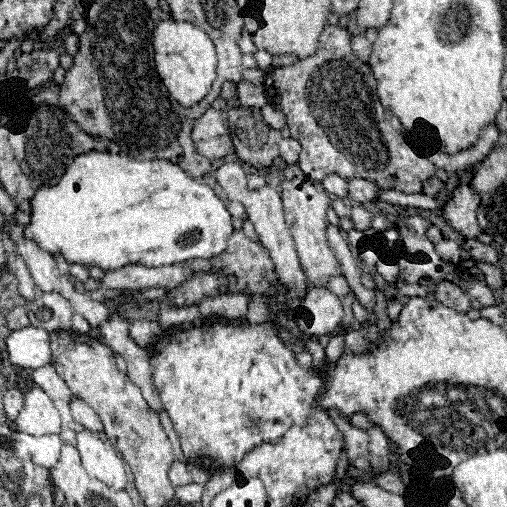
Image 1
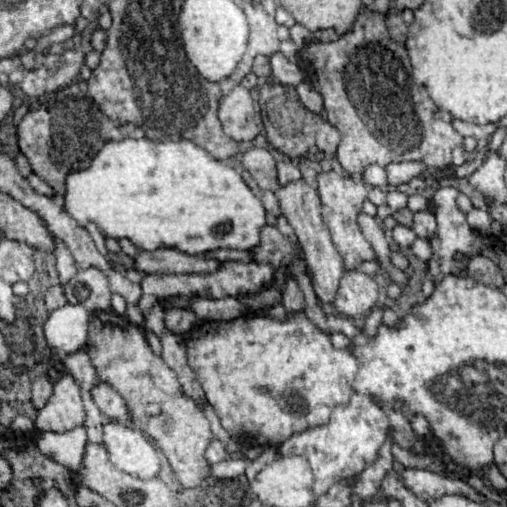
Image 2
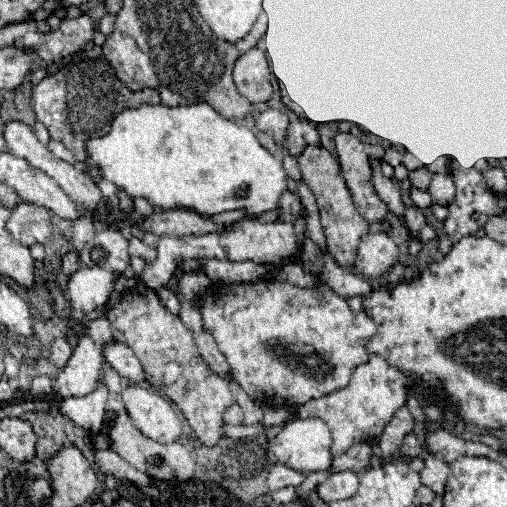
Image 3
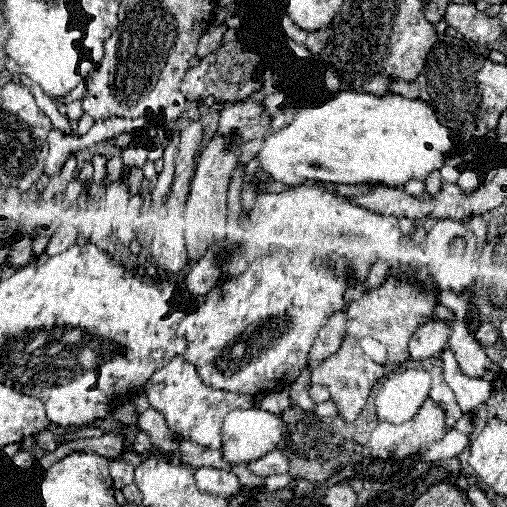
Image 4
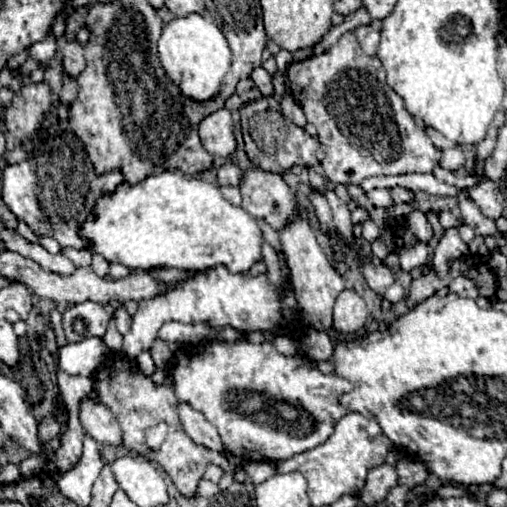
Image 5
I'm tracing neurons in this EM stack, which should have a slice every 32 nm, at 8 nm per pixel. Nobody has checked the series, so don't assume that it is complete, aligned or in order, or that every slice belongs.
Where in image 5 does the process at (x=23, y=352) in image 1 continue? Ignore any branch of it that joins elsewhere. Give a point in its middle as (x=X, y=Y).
(x=85, y=358)

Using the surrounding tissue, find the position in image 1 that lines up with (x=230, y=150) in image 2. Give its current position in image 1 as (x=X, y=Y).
(x=203, y=167)

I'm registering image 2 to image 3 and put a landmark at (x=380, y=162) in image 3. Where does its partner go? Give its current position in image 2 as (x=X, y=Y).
(x=363, y=201)

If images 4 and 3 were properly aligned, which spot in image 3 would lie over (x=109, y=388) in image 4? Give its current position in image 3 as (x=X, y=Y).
(x=446, y=389)

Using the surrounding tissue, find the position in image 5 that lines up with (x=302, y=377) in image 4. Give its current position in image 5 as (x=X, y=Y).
(x=227, y=454)

